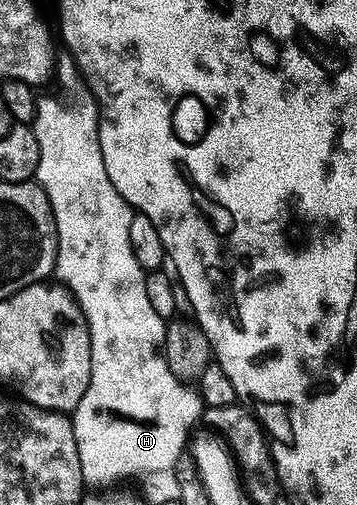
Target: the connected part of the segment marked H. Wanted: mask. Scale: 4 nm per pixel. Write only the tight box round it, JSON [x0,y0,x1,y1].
[31,66,205,488]

